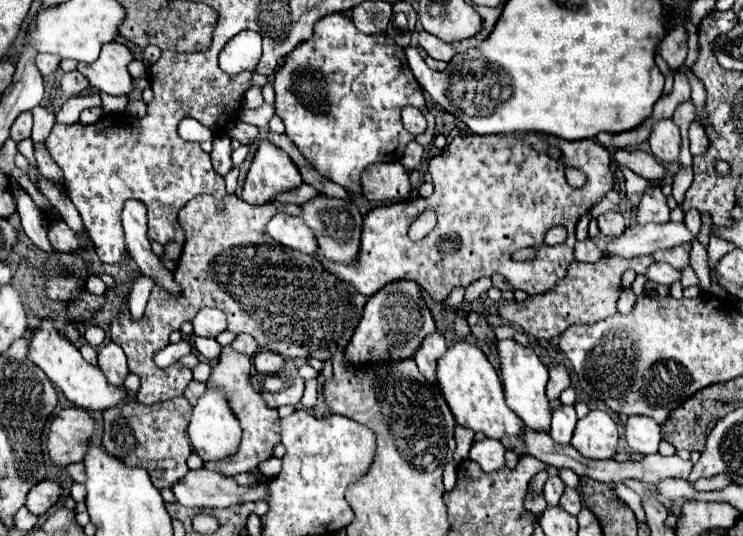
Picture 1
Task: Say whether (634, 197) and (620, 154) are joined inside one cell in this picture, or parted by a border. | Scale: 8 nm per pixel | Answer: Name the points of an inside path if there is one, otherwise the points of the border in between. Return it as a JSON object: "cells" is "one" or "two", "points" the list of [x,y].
{"cells":"two","points":[[620,168],[622,166],[628,167],[633,173],[656,184]]}

